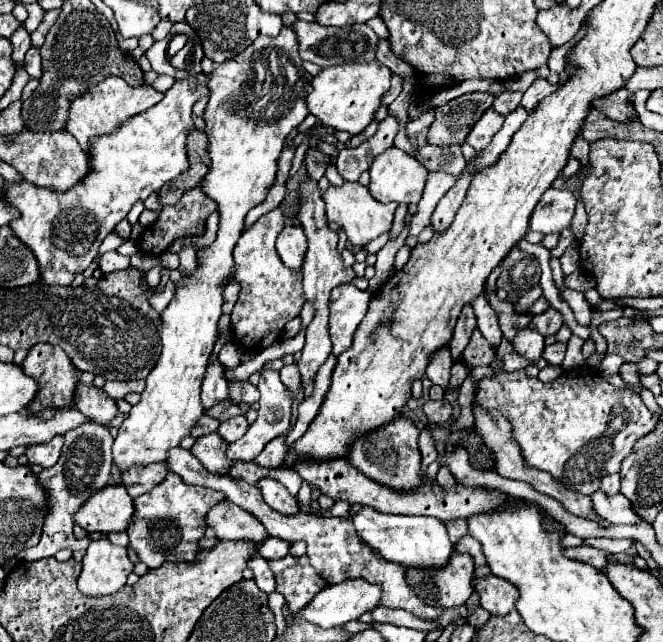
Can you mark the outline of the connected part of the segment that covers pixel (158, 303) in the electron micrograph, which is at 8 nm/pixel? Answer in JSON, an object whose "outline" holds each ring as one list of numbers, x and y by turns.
{"outline":[[169,280,166,283,165,289,161,294,153,294,149,296,150,305,156,310,156,312,161,315,164,309,167,307,168,303,174,297,174,283]]}

